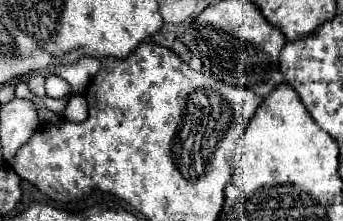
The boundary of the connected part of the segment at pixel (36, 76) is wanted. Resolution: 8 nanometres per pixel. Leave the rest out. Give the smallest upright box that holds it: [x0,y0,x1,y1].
[27,73,46,96]

